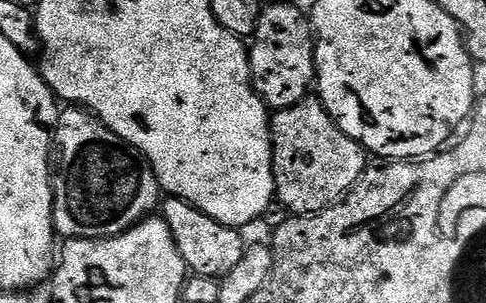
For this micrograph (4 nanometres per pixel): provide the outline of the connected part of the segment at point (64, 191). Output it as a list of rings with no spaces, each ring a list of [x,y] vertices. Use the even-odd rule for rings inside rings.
[[[69,105],[64,108],[57,122],[57,126],[53,128],[53,150],[51,159],[55,166],[52,168],[51,174],[53,177],[53,223],[58,236],[65,239],[110,239],[116,235],[123,234],[124,231],[130,231],[136,223],[140,223],[142,219],[152,216],[153,211],[158,210],[159,199],[157,203],[157,195],[159,196],[159,188],[157,178],[151,169],[151,165],[145,160],[144,155],[132,147],[127,141],[123,141],[123,137],[115,134],[105,122],[97,118],[92,111],[76,105]]]

